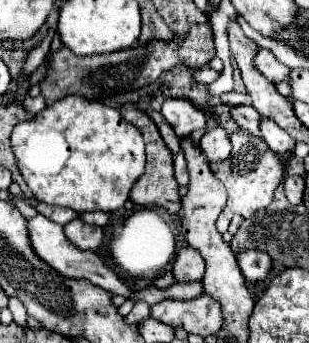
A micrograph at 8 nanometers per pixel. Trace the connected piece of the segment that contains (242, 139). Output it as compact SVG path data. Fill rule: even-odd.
M247 132L231 134L231 144L233 144L233 150L231 150L229 160L211 164L211 170L225 184L227 194L229 194L225 210L219 214L219 220L217 220L217 230L219 232L227 232L227 224L231 222L231 218L235 214L241 214L243 218L249 218L253 212L271 204L273 192L281 184L281 180L285 176L285 170L289 166L289 160L293 156L293 152L289 152L289 156L277 156L277 152L273 152L265 144L265 140L261 140L261 136L249 136Z

